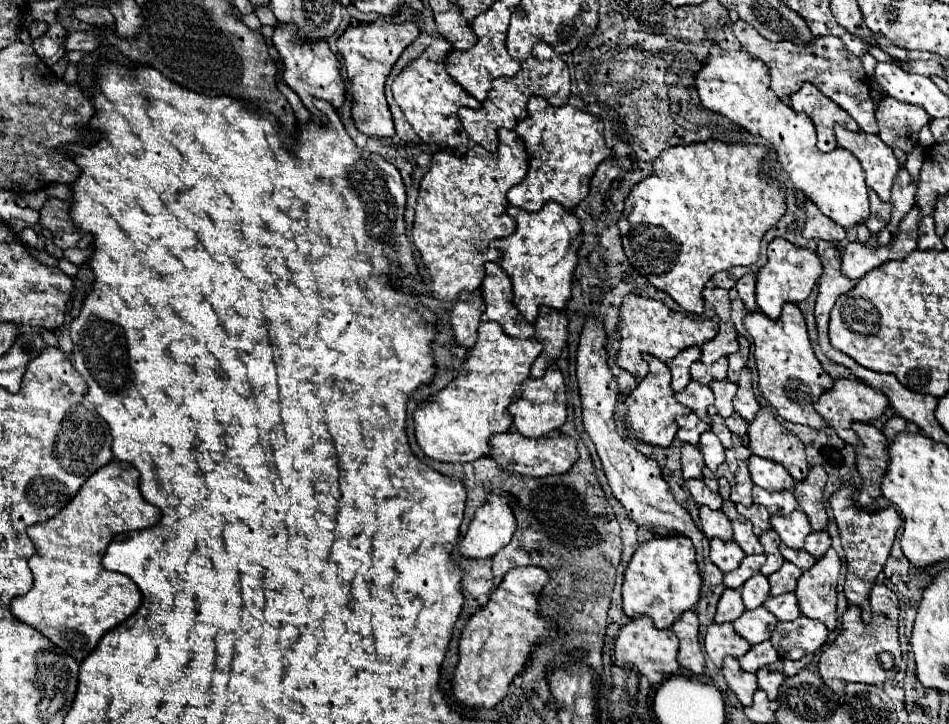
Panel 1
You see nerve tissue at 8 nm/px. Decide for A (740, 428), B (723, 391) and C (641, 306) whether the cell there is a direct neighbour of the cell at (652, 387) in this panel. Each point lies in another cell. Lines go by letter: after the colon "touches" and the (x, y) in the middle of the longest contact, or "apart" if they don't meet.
A: apart
B: apart
C: touches (646, 362)

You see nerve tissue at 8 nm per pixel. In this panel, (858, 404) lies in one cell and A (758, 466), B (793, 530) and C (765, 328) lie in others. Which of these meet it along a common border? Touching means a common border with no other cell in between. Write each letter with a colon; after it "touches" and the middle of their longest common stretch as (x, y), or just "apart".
A: apart
B: apart
C: touches (818, 400)

